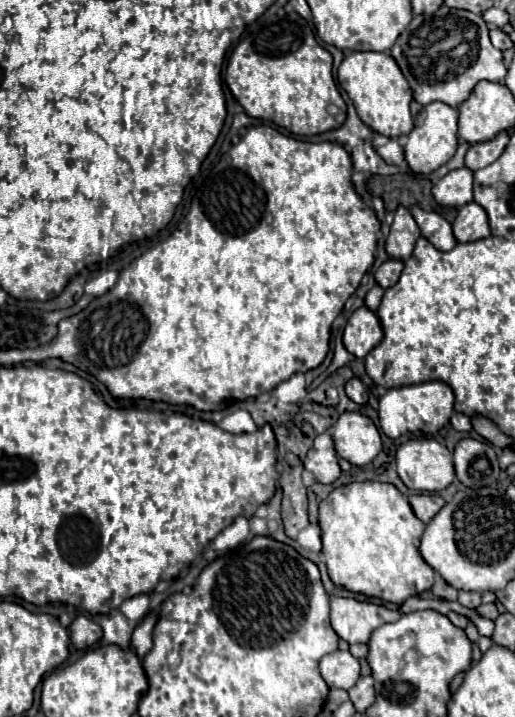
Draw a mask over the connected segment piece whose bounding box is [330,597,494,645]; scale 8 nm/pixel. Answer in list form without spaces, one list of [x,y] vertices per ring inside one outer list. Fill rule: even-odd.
[[[332,597],[330,607],[332,607],[332,611],[330,611],[332,629],[334,629],[344,641],[348,641],[350,645],[356,645],[356,643],[368,643],[368,639],[370,639],[370,635],[372,635],[374,629],[378,629],[378,627],[384,625],[384,623],[394,623],[394,621],[398,621],[402,615],[412,613],[412,611],[418,611],[418,609],[436,609],[436,611],[440,611],[440,613],[444,613],[444,615],[446,615],[448,611],[456,611],[456,613],[462,613],[464,617],[472,619],[474,625],[478,627],[478,633],[480,633],[480,635],[488,635],[488,637],[490,637],[492,631],[494,631],[494,623],[492,623],[490,619],[478,617],[476,611],[470,611],[470,609],[462,607],[458,601],[440,601],[440,599],[420,599],[420,597],[410,597],[410,599],[406,599],[398,609],[388,609],[388,607],[384,607],[384,605],[370,603],[370,601],[356,601],[356,599],[352,599],[352,597]]]

